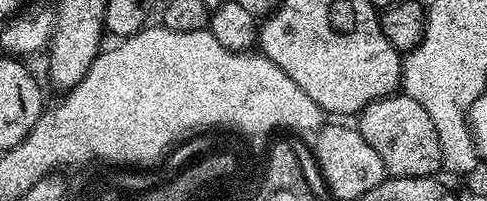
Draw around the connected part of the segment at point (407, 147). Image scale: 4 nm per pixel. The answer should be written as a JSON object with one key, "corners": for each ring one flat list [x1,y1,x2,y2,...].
{"corners":[[396,93,386,95,383,99,373,101,365,105,365,109,360,111,357,116,357,126,361,137,369,141,369,146,381,157,383,170,388,176,398,177,400,179,429,179,436,174,443,166,441,161,441,149,437,141,437,129,433,129,433,121,429,121,429,113,413,101,406,93]]}

